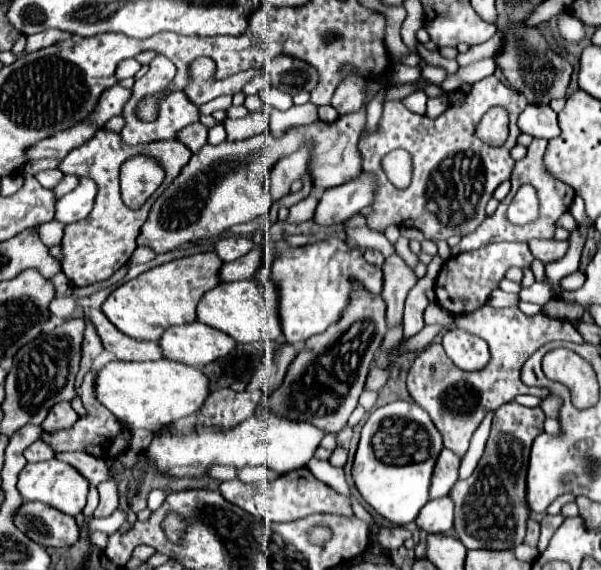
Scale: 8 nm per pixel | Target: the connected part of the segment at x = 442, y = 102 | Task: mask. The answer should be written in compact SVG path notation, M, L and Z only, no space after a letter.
M447 94L437 96L437 98L429 98L429 100L427 100L427 112L425 112L425 116L429 116L429 118L437 118L441 112L445 112L447 106L449 106L449 98L447 98Z

